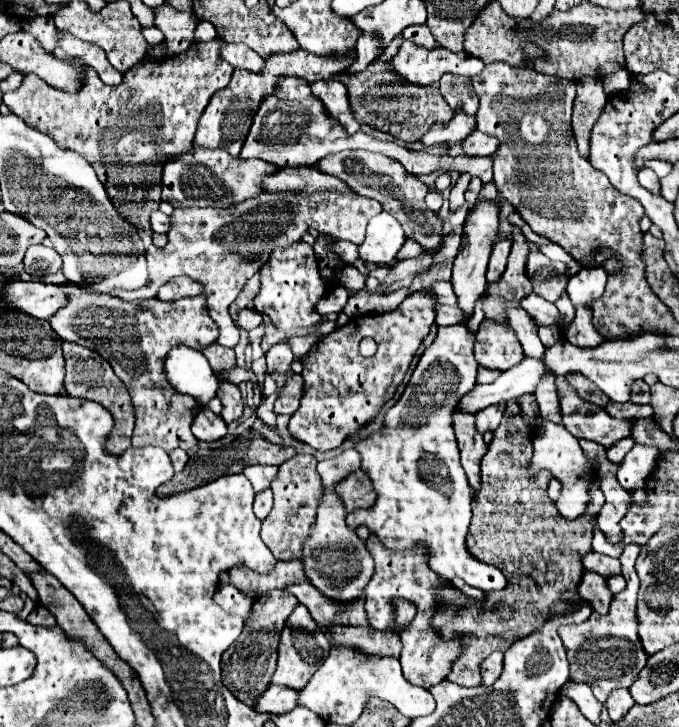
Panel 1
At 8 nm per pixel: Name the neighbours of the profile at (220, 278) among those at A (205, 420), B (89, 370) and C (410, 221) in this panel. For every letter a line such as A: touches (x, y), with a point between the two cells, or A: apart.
A: apart
B: apart
C: touches (369, 198)

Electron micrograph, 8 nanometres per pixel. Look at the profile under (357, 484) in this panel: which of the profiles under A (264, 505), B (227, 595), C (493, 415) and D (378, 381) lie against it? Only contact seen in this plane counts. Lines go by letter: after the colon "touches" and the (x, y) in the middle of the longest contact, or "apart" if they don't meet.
A: apart
B: apart
C: apart
D: apart

